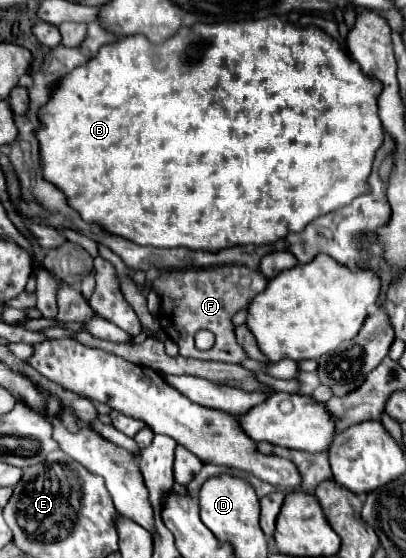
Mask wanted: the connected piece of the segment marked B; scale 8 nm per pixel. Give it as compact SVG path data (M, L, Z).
M280 18L194 24L192 28L180 28L162 46L150 44L144 36L118 38L112 44L102 46L88 64L62 76L50 90L48 102L38 110L40 128L34 132L40 144L42 178L64 192L68 206L74 208L84 222L102 226L102 230L140 246L220 252L242 244L274 244L290 232L302 232L314 218L342 208L344 204L350 204L354 196L368 192L366 176L370 174L376 148L380 148L384 140L384 128L376 112L376 98L382 84L366 78L344 48L320 28L296 28Z

